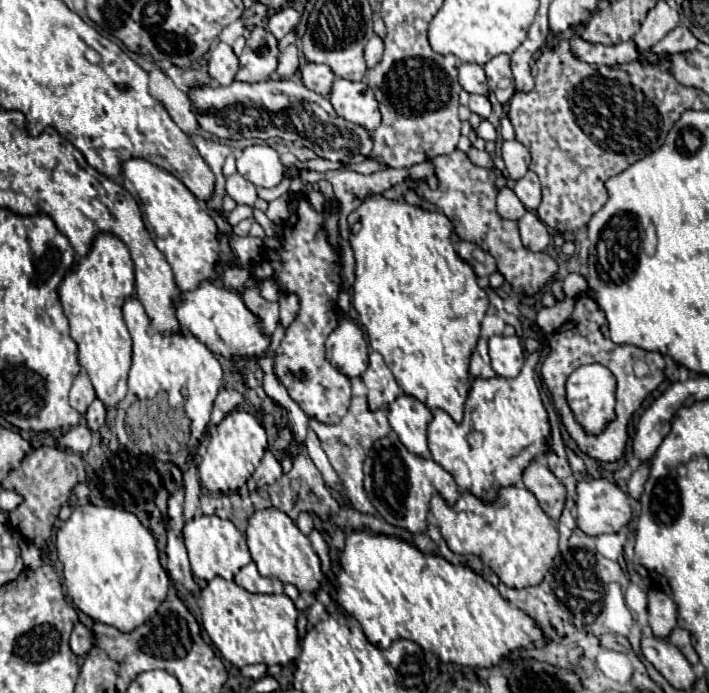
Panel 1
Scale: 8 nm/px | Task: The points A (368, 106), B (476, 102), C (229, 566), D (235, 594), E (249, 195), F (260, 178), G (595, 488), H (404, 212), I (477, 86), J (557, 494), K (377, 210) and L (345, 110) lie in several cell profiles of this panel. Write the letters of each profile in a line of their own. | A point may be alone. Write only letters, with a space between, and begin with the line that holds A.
A L
B
C
D
E
F
G
H K
I
J

